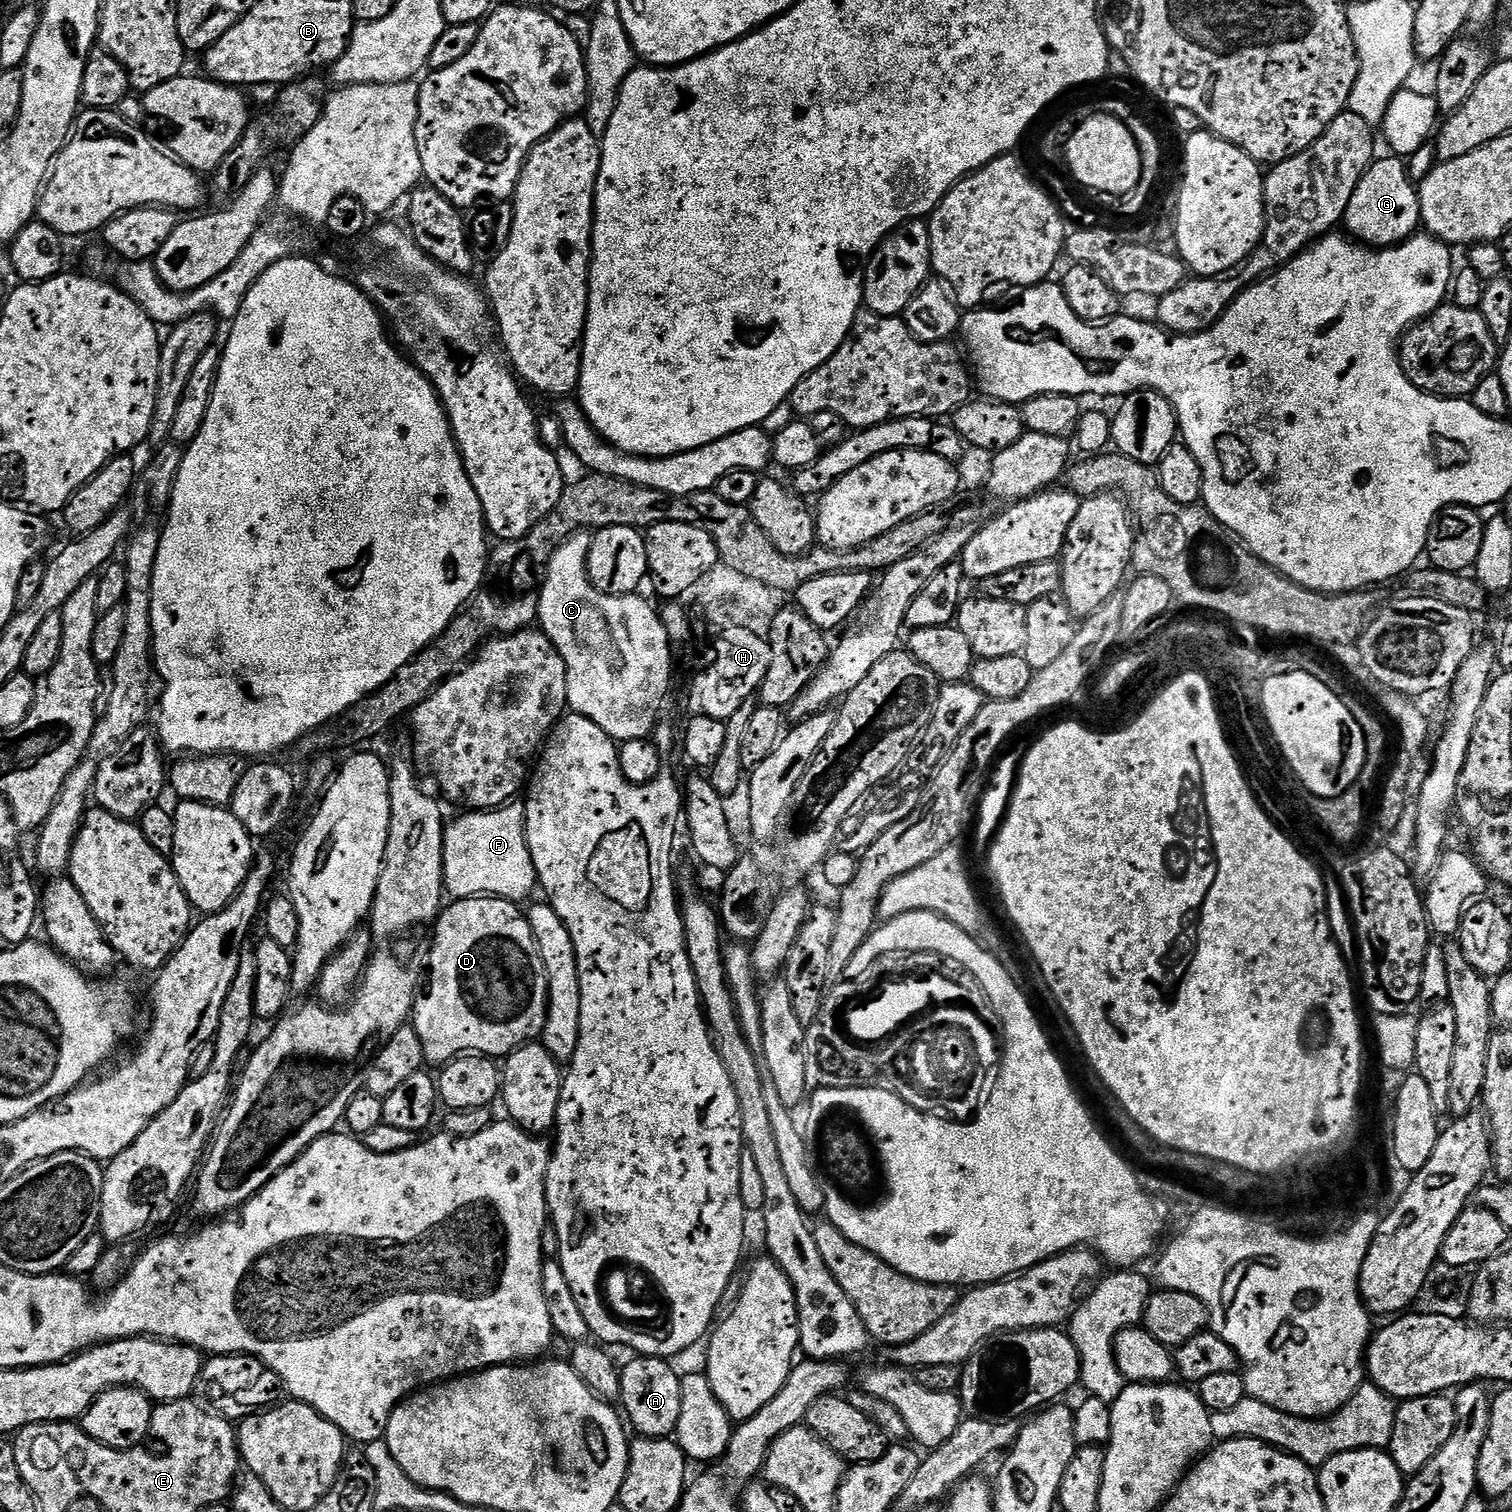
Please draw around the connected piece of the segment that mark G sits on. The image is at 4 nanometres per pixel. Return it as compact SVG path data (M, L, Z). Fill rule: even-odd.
M1388 154L1388 157L1377 158L1362 174L1362 182L1358 182L1358 190L1354 190L1354 198L1350 198L1350 206L1346 206L1346 214L1342 221L1349 237L1374 249L1391 248L1403 244L1411 236L1417 235L1421 227L1420 194L1417 185L1408 177L1408 168L1403 159Z

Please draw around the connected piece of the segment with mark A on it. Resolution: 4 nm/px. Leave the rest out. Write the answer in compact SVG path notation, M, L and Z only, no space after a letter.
M637 1355L632 1359L636 1360L625 1363L620 1370L620 1400L627 1423L631 1427L633 1424L640 1436L671 1437L678 1426L678 1414L682 1414L681 1373L675 1372L668 1365L671 1363L659 1356Z

